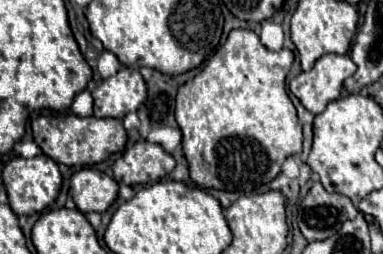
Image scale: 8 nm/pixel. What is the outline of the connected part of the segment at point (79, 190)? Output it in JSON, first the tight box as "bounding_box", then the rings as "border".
{"bounding_box":[69,169,117,213],"border":[[[81,169],[71,177],[69,195],[81,213],[103,213],[117,197],[117,181],[97,169]]]}

